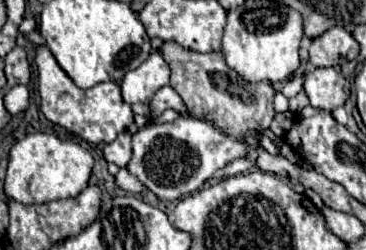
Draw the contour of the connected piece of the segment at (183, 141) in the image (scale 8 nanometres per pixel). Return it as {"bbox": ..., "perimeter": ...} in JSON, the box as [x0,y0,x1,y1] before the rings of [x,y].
{"bbox":[127,117,247,201],"perimeter":[[[179,117],[173,123],[153,123],[133,133],[133,159],[127,169],[161,201],[175,201],[193,193],[209,177],[213,177],[215,171],[247,153],[247,143],[239,143],[223,135],[211,123],[191,117]]]}

